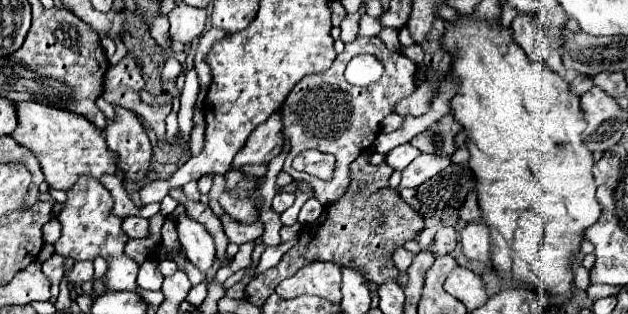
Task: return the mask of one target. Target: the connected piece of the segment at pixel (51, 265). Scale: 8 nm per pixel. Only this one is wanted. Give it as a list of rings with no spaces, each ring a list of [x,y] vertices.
[[[52,255],[48,261],[42,265],[42,273],[50,279],[52,283],[52,297],[58,297],[58,285],[60,285],[60,271],[64,273],[64,259],[60,255]]]

